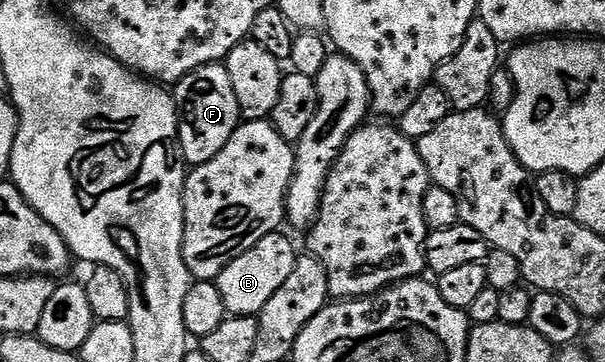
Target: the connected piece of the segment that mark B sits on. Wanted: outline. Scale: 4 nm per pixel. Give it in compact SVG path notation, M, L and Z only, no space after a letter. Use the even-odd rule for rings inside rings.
M276 233L261 237L253 249L241 253L213 280L215 288L221 293L221 301L225 301L228 316L249 315L258 316L259 312L269 305L269 297L285 285L289 273L293 273L293 265L297 258L297 250L291 244L291 239L284 233Z

